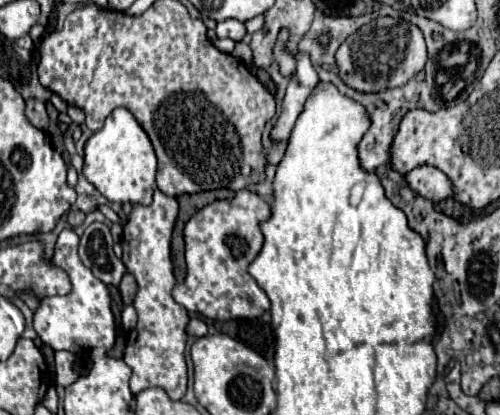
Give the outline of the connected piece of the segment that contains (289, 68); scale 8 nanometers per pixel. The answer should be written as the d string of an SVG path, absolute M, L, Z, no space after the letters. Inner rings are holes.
M280 29L278 41L276 41L276 47L274 47L274 59L280 65L282 77L294 77L296 75L296 61L298 59L292 57L292 53L288 51L288 45L286 45L288 39L290 39L288 29Z

